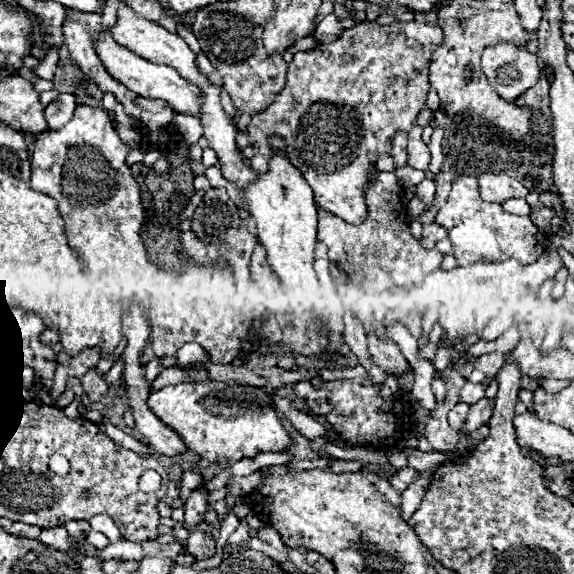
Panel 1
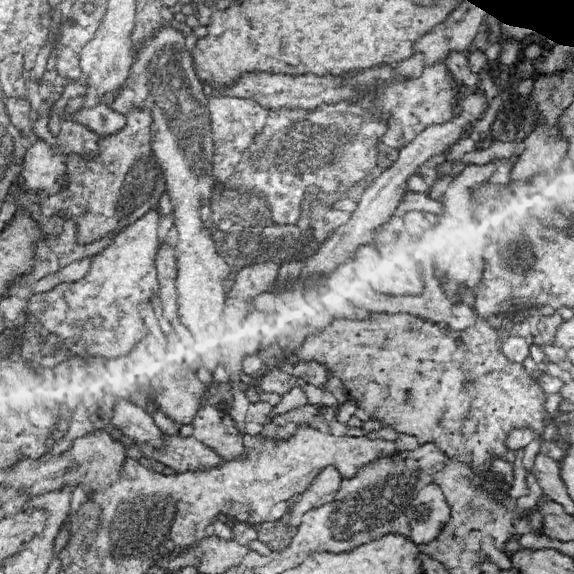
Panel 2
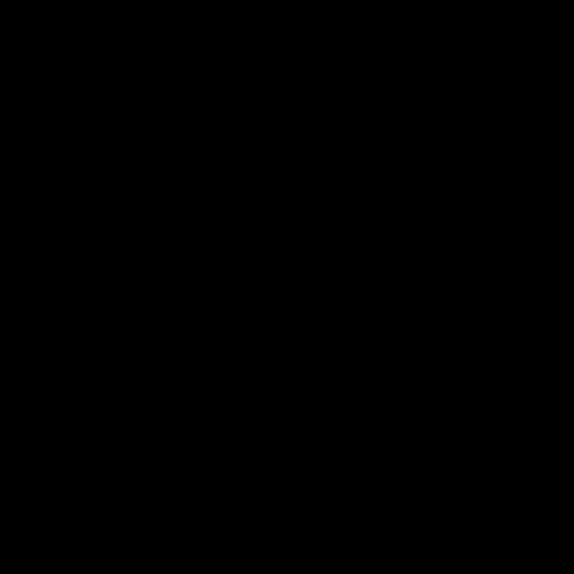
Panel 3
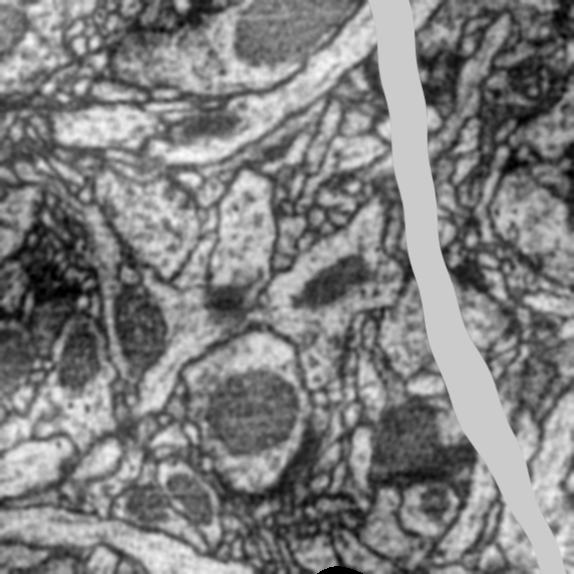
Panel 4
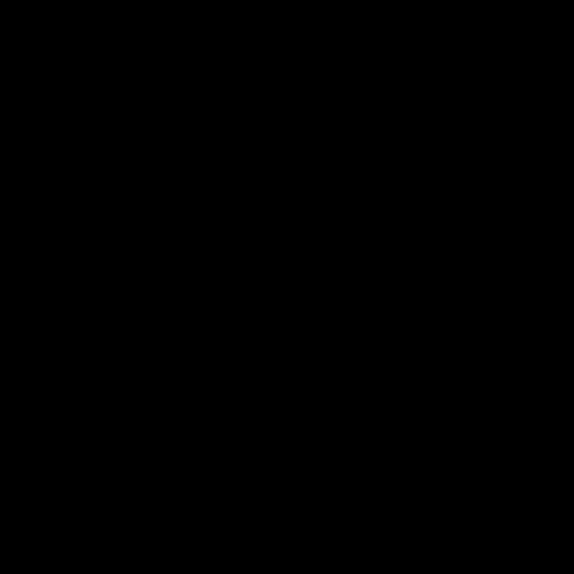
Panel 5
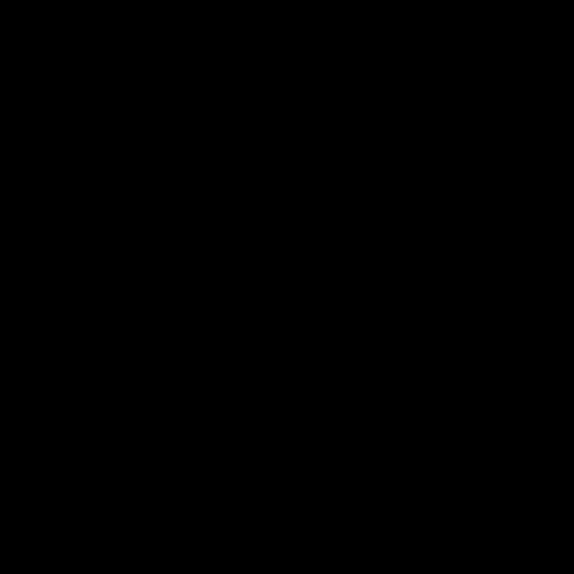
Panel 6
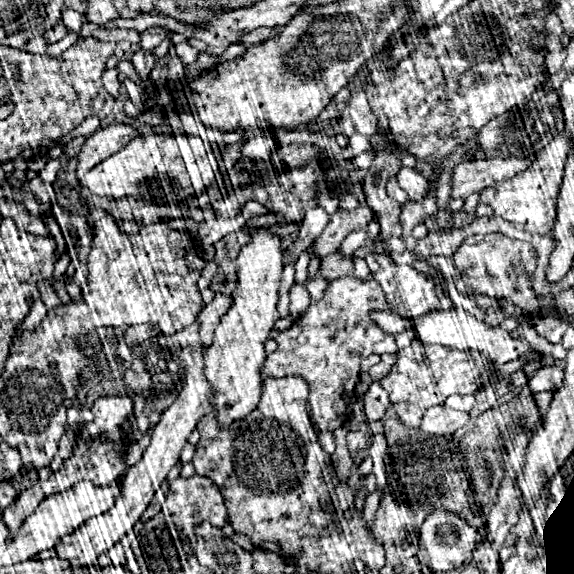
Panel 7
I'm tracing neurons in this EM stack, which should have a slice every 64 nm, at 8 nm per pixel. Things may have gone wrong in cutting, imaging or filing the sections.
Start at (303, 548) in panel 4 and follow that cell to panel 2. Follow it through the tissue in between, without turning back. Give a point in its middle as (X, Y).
(547, 469)

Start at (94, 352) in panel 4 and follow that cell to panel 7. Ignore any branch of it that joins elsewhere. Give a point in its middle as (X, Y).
(96, 458)

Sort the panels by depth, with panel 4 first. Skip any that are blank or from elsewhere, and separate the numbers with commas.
4, 7, 1, 2

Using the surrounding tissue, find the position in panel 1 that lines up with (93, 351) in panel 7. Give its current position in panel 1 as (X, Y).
(143, 230)

